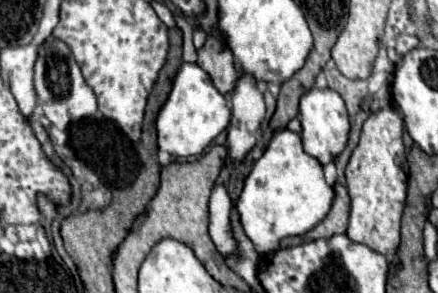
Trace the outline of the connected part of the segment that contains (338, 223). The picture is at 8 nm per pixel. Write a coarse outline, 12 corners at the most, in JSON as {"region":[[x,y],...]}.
{"region":[[334,185],[330,213],[306,239],[346,233],[350,199],[344,185]]}

